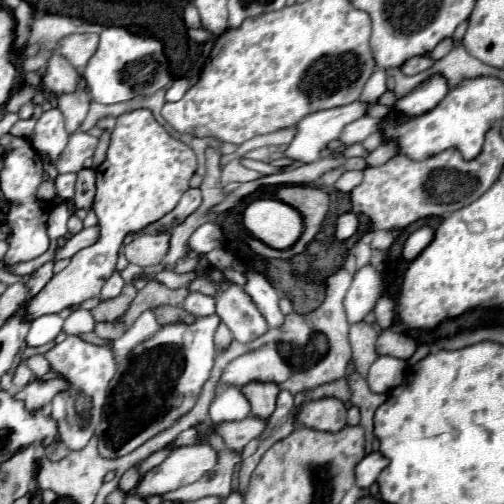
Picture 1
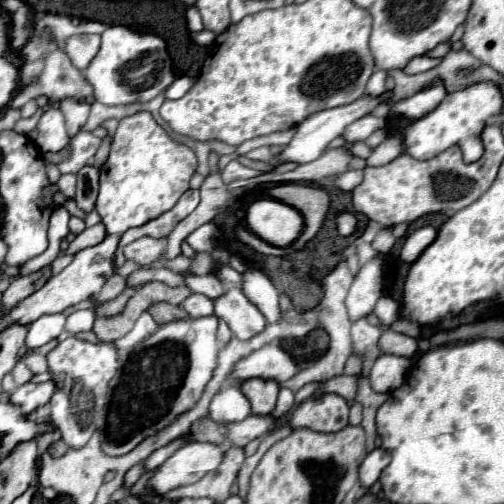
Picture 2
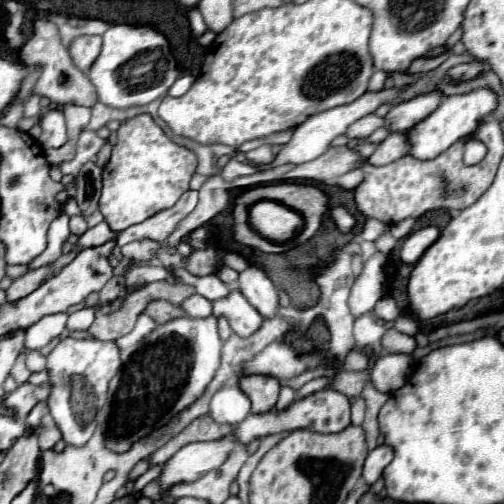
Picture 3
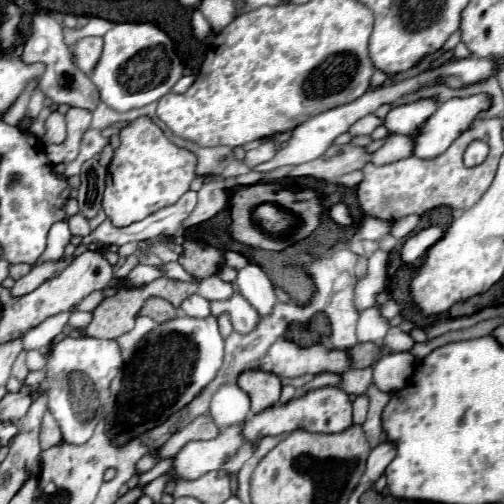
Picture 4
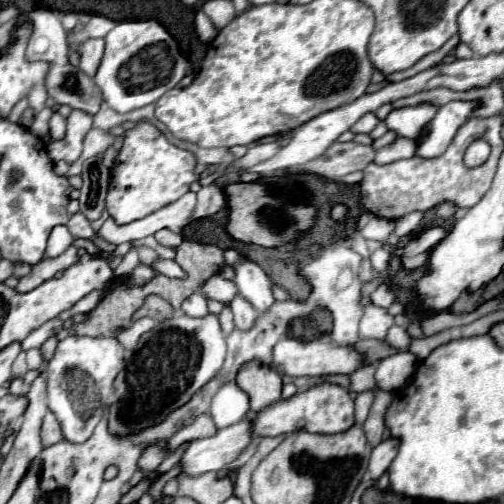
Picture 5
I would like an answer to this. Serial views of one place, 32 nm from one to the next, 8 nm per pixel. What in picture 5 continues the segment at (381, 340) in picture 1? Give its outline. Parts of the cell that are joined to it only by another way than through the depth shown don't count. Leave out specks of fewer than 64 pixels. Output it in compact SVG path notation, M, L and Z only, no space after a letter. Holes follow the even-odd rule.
M392 326L390 328L390 346L392 348L408 348L412 344L412 338L402 326Z

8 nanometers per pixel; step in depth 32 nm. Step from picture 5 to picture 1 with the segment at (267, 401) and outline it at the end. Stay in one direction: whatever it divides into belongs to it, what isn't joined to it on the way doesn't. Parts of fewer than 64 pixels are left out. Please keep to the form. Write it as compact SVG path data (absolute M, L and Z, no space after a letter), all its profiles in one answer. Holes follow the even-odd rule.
M252 382L252 384L246 384L242 388L242 392L248 398L248 402L252 404L252 416L260 418L260 420L270 420L270 416L276 410L276 398L278 398L280 388L272 382L268 382L268 384Z

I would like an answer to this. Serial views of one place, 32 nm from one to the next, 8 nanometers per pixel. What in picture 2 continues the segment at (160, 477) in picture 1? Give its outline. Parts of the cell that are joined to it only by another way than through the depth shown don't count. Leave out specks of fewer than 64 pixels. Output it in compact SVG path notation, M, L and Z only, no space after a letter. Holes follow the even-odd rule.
M190 442L178 448L162 466L154 470L154 476L146 482L144 494L166 494L178 486L194 484L206 472L212 472L224 454L224 446L208 442Z

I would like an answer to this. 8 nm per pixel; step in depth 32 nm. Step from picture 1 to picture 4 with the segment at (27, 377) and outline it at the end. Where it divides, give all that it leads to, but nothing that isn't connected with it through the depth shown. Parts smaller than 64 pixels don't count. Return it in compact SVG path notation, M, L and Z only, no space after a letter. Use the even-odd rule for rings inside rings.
M22 352L22 354L16 358L14 366L12 366L12 376L18 378L20 382L24 382L28 374L30 374L30 370L26 368L26 352Z

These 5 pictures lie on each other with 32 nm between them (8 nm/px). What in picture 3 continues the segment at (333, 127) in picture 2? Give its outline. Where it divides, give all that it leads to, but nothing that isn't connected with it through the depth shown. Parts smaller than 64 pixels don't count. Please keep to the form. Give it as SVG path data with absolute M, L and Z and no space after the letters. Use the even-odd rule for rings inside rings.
M386 88L386 90L382 90L382 92L366 92L364 96L360 96L360 100L354 100L352 104L336 106L336 108L318 112L318 114L306 118L300 126L294 128L292 140L284 146L284 154L278 154L272 164L266 164L266 166L262 166L262 168L274 168L274 166L280 166L280 164L304 164L304 162L316 160L318 156L322 156L322 154L330 148L330 142L332 142L336 136L340 136L340 134L346 132L346 128L348 128L352 122L356 122L356 120L372 114L380 104L386 104L386 102L390 104L390 102L396 98L396 94L398 94L396 88Z

